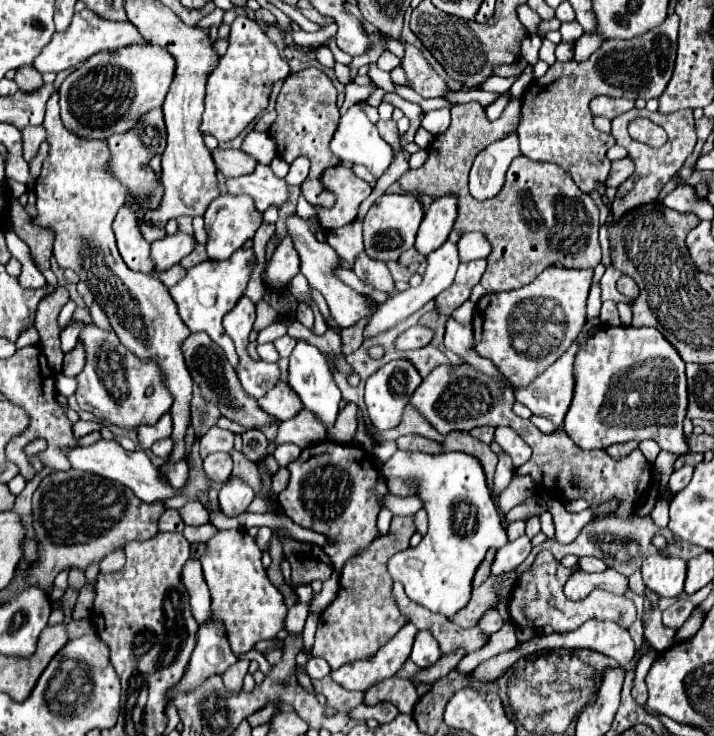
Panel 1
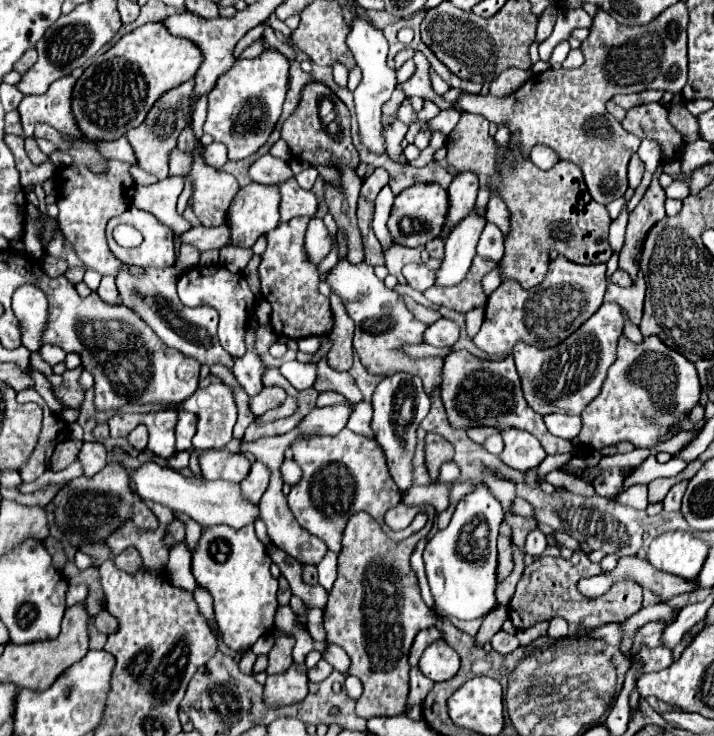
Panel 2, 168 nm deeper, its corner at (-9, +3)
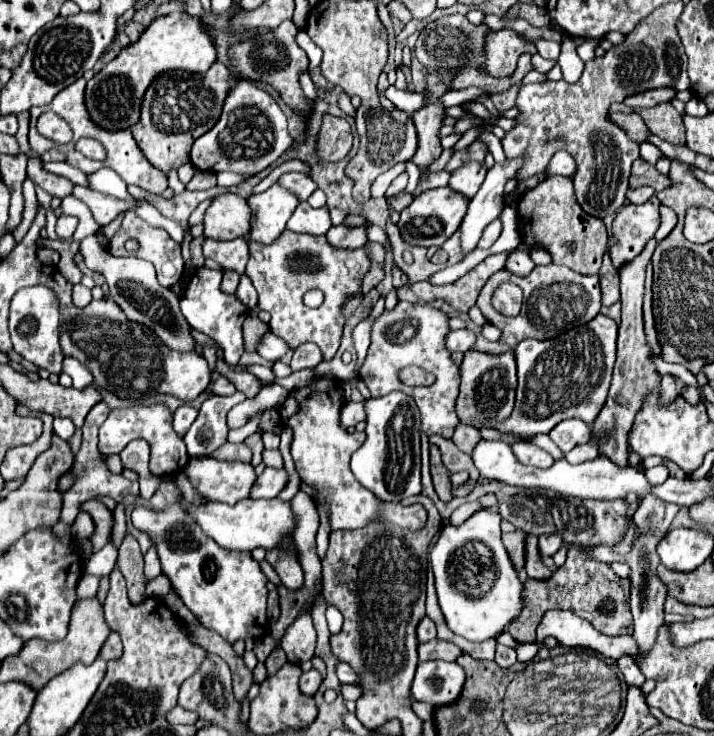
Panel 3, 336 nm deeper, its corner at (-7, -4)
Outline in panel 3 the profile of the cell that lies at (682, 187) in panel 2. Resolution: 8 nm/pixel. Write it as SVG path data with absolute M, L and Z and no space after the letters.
M654 195L652 203L650 203L650 199L642 205L626 203L618 211L614 225L612 225L612 233L616 235L618 243L616 243L616 247L610 249L610 257L616 267L634 259L642 251L646 241L650 237L654 237L654 233L660 225L658 207L660 207L660 201Z

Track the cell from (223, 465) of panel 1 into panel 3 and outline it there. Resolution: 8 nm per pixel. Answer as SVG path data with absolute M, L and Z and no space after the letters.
M192 457L184 467L186 477L206 499L236 503L250 495L256 479L254 467L238 461L220 461L214 457Z

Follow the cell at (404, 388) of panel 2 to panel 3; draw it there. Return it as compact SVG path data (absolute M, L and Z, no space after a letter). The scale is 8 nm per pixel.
M392 391L390 395L378 399L366 399L366 441L362 447L352 455L352 473L354 477L374 491L380 499L386 501L400 501L402 497L418 495L420 493L420 411L414 399L402 391Z

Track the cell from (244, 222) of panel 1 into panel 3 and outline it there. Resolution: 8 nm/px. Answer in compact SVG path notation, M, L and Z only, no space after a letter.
M272 185L264 193L250 195L246 201L252 211L246 241L258 241L264 245L280 237L280 233L286 227L286 221L290 219L294 207L298 205L298 199L278 185Z

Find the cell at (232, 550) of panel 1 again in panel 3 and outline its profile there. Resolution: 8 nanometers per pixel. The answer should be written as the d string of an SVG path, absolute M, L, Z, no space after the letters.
M178 503L166 507L160 513L138 505L132 511L132 523L146 531L158 545L162 573L170 577L170 583L184 605L200 619L204 627L216 631L228 643L238 639L257 640L268 633L268 579L250 551L226 551L214 543L214 539L202 535L194 519L178 511Z

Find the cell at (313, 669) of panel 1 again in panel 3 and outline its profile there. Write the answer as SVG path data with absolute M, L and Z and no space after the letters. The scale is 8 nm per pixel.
M310 669L308 673L302 673L300 677L300 691L304 695L314 695L322 683L322 675L316 669Z

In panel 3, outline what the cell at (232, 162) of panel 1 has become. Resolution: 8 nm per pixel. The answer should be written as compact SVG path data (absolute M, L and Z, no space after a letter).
M284 173L278 179L278 185L282 185L288 191L292 191L300 201L308 199L308 195L316 189L316 183L304 173Z

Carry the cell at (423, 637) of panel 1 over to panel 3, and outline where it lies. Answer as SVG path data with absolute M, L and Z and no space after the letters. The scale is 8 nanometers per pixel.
M424 661L418 663L412 683L412 699L430 705L454 703L464 685L464 669L456 661Z

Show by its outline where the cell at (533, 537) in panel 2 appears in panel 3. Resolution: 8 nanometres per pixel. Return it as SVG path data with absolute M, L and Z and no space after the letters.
M542 535L538 537L538 549L540 549L540 555L546 557L546 555L554 555L560 547L562 547L562 539L558 535Z

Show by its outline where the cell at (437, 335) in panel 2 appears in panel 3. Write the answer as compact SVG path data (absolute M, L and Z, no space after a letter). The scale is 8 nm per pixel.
M458 329L458 331L450 331L444 339L444 345L448 351L462 351L466 353L476 341L476 335L470 329Z

